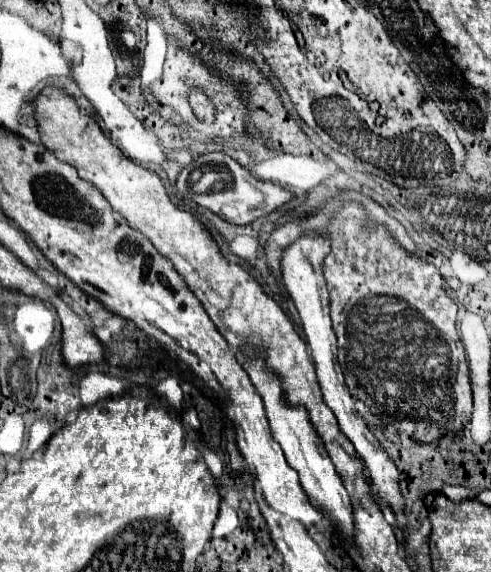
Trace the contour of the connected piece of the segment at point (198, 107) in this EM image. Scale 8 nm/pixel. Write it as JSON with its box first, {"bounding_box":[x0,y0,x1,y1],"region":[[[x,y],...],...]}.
{"bounding_box":[191,90,215,124],"region":[[[191,90],[191,104],[199,118],[203,118],[207,124],[213,124],[213,114],[215,114],[213,104],[201,90]]]}

